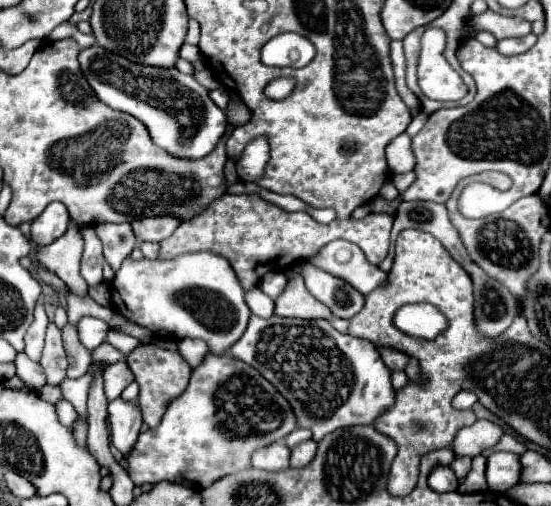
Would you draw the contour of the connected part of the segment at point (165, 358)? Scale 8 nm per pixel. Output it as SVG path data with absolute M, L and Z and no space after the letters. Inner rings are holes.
M151 343L139 345L135 351L131 351L131 355L127 357L127 365L133 371L135 381L139 383L139 407L143 413L143 421L149 429L155 429L161 423L169 403L185 391L191 377L191 367L177 351L167 351Z

